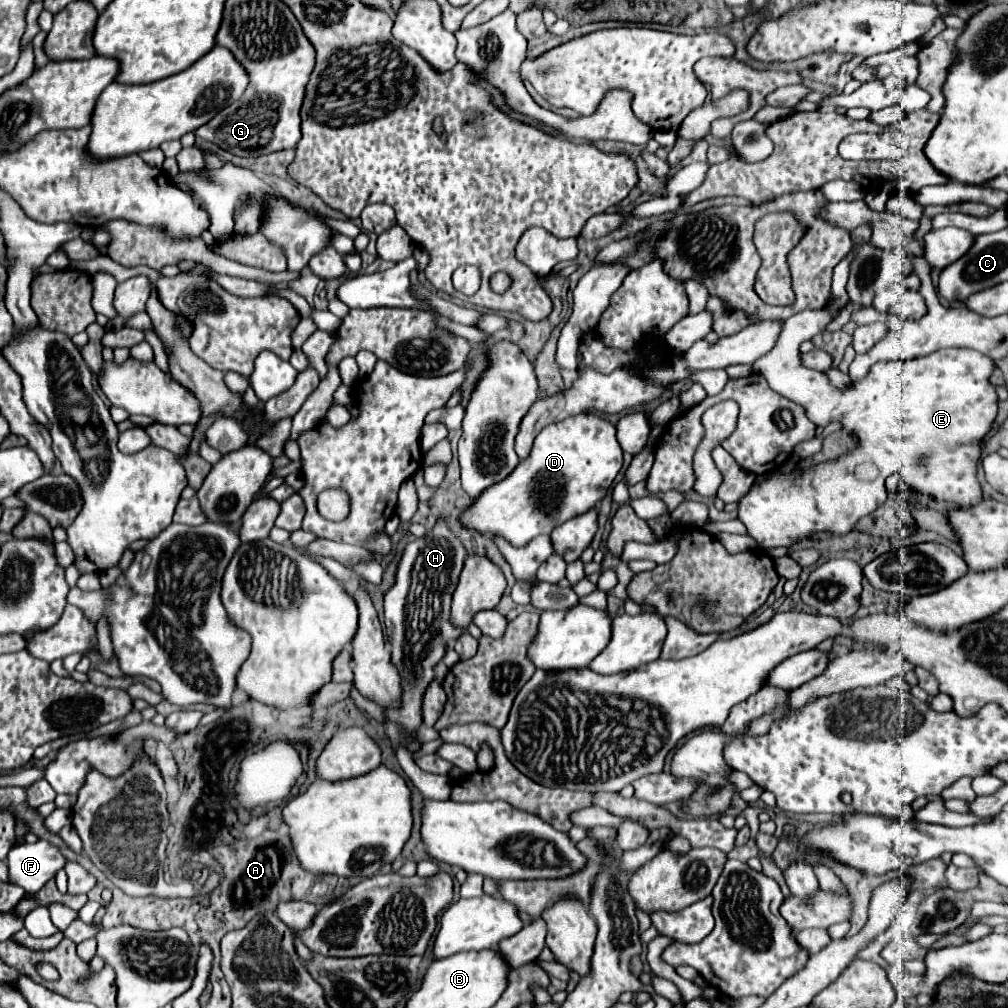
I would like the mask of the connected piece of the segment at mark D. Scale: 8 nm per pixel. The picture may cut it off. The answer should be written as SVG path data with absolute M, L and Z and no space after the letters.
M586 413L552 423L540 431L530 455L506 479L484 489L458 515L458 523L492 539L504 537L512 547L524 547L534 537L594 509L620 467L622 449L616 441L616 429L608 421Z

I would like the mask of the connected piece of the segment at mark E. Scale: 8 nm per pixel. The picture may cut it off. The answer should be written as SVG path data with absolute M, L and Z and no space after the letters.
M826 309L802 311L786 319L784 331L774 351L760 357L752 365L756 373L766 377L768 385L776 393L800 403L814 425L826 427L832 421L838 421L842 425L842 431L858 439L856 449L848 451L846 455L808 469L790 473L774 471L766 475L768 479L750 487L750 491L738 503L738 519L748 527L748 533L764 549L780 545L790 547L814 531L834 531L840 535L852 531L862 517L870 515L886 501L888 492L884 481L890 477L890 473L898 473L910 491L928 495L936 501L956 503L958 507L974 507L982 501L982 487L978 481L978 459L982 455L980 443L992 431L992 423L998 413L998 395L990 383L994 361L988 355L980 355L980 351L966 347L940 349L926 357L908 361L878 361L870 367L868 375L862 381L850 383L846 389L838 389L830 383L826 373L802 367L798 351L798 345L804 339L810 339L810 335L820 333L830 323L834 313L836 311L828 313Z

